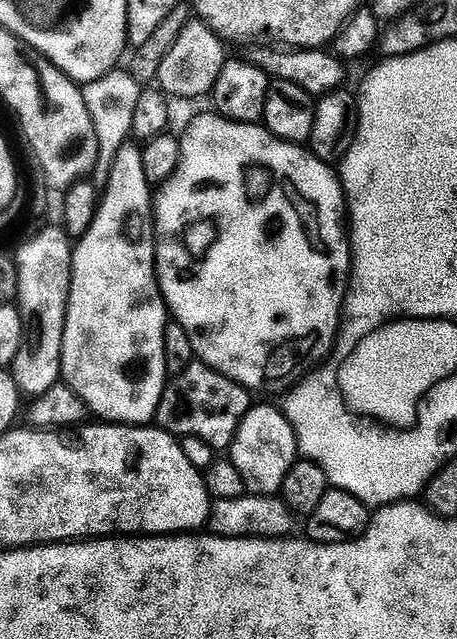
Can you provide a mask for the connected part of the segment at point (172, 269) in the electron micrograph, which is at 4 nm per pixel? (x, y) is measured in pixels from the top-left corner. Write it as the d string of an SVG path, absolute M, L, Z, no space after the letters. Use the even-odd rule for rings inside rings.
M199 114L189 124L187 135L189 137L181 140L181 161L176 175L162 185L155 196L155 227L159 241L157 283L161 286L161 296L165 300L168 315L181 324L183 330L187 330L196 359L200 363L211 366L219 374L250 390L261 388L264 384L269 388L281 388L292 376L304 377L305 368L313 368L320 360L327 359L329 351L332 348L334 351L339 340L345 298L353 271L353 250L347 231L345 193L341 191L338 173L314 156L312 151L288 144L260 123L236 124L234 120L227 120L224 116ZM292 344L301 344L301 352L305 357L289 356L285 348Z

